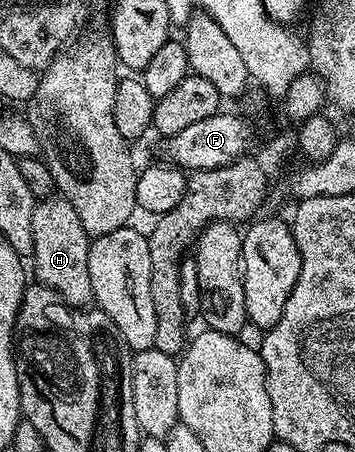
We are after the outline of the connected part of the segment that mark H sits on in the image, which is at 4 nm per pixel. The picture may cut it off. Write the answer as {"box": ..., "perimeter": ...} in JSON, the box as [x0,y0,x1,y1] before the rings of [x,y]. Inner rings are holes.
{"box":[32,194,94,308],"perimeter":[[[51,194],[35,203],[32,214],[33,279],[39,284],[56,290],[56,294],[60,294],[62,301],[70,305],[71,308],[84,308],[94,304],[92,277],[88,274],[88,250],[91,239],[92,237],[84,230],[84,225],[80,223],[76,210],[72,210],[72,206],[63,196]]]}

